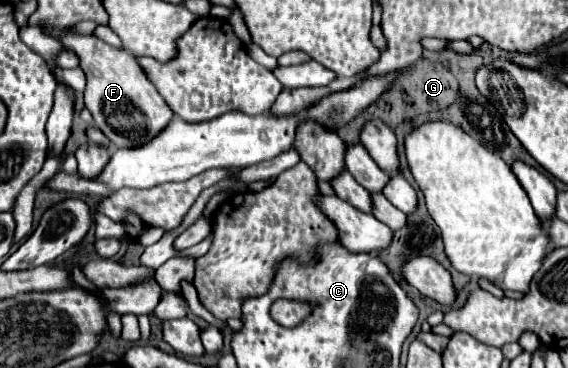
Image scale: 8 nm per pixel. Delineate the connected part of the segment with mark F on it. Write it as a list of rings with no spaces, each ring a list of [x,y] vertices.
[[[53,29],[47,33],[61,37],[65,47],[79,55],[81,67],[87,75],[85,107],[93,113],[95,125],[105,133],[105,137],[109,137],[115,147],[133,149],[145,145],[157,137],[173,119],[175,113],[167,101],[163,101],[155,85],[151,85],[151,79],[147,73],[143,73],[141,65],[131,53],[115,49],[93,35],[75,35],[69,29]]]

